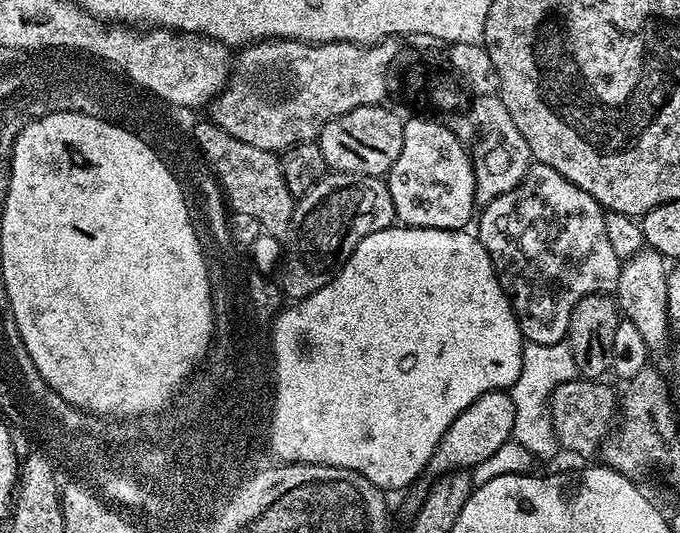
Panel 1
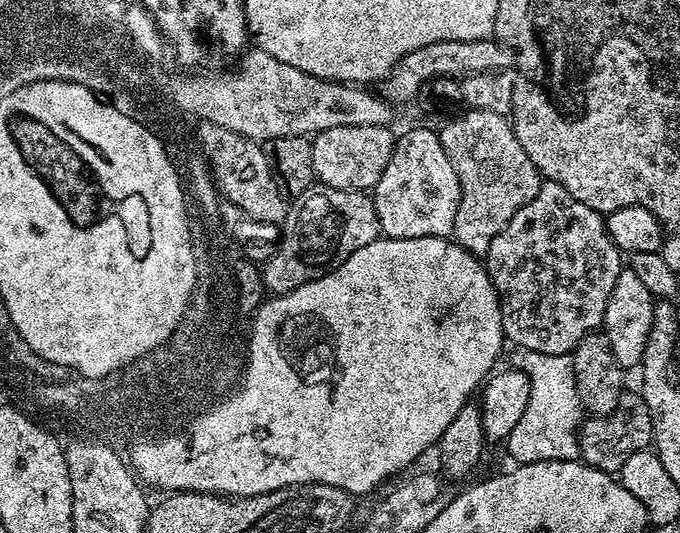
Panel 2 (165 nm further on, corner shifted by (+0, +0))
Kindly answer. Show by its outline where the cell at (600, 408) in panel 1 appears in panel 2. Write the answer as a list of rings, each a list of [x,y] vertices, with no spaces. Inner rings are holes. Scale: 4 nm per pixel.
[[[625,390],[614,411],[608,416],[592,416],[581,423],[579,430],[580,460],[609,474],[619,474],[632,454],[653,443],[652,419],[643,396],[636,390]]]

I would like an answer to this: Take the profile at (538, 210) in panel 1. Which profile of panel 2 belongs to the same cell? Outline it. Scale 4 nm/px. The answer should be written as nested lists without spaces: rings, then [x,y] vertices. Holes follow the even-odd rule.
[[[544,180],[538,194],[519,208],[514,218],[510,218],[492,239],[486,267],[496,288],[502,330],[509,345],[517,344],[517,349],[538,354],[571,354],[588,332],[595,332],[603,325],[610,290],[614,290],[614,282],[618,282],[618,274],[622,271],[622,252],[611,240],[604,222],[592,228],[596,220],[598,213],[590,210],[586,202],[578,202],[578,198],[562,190],[558,182]]]

